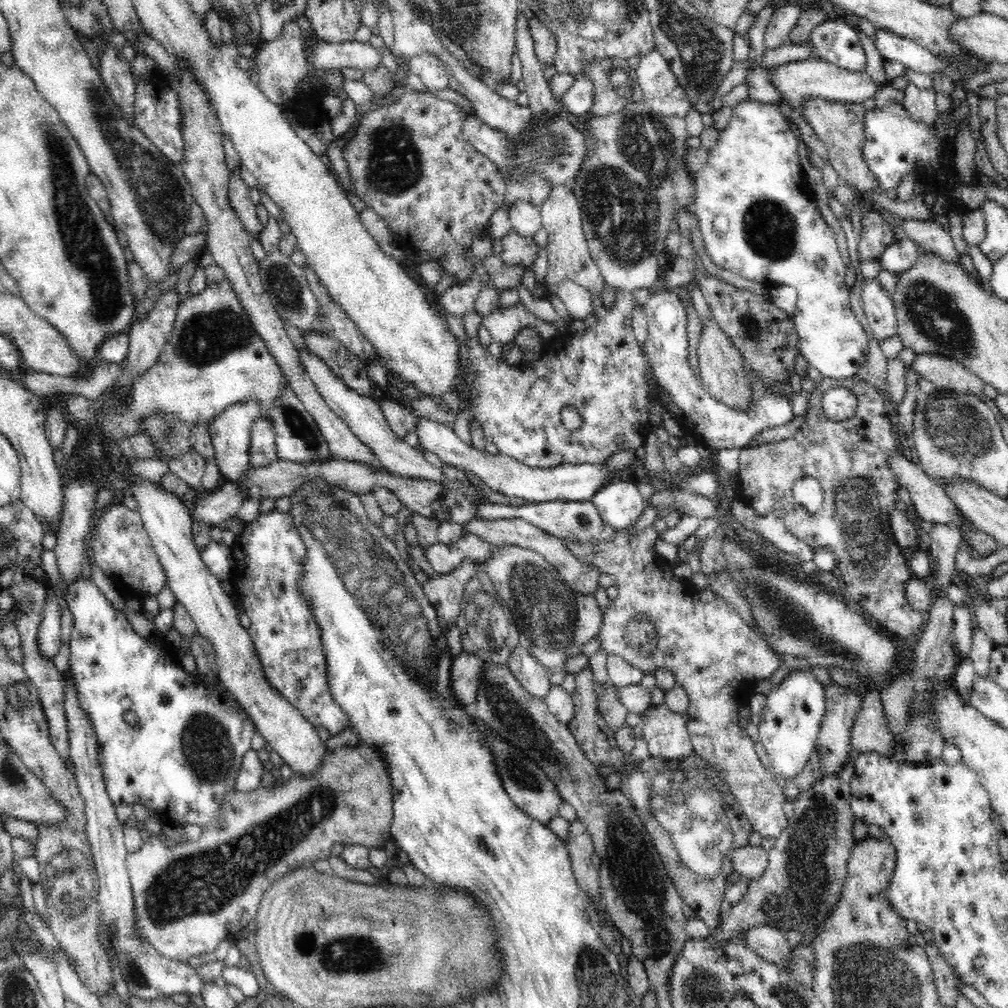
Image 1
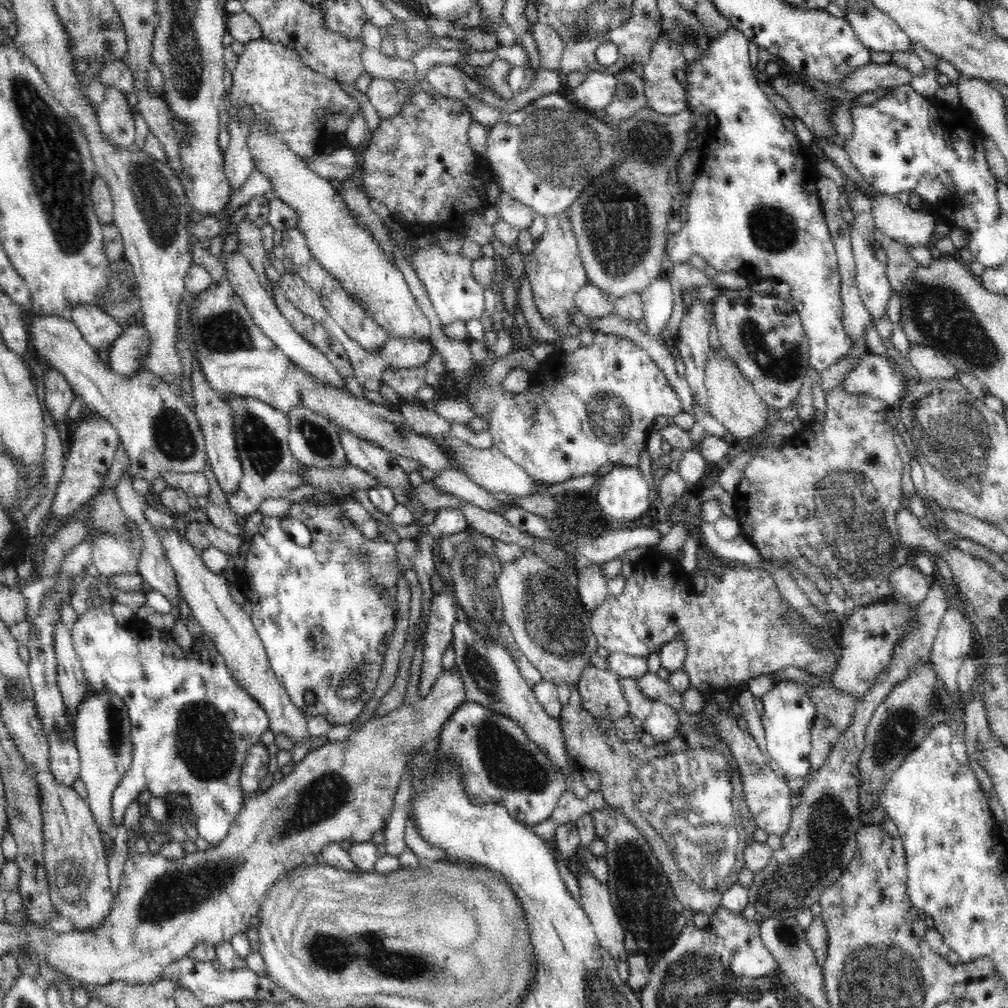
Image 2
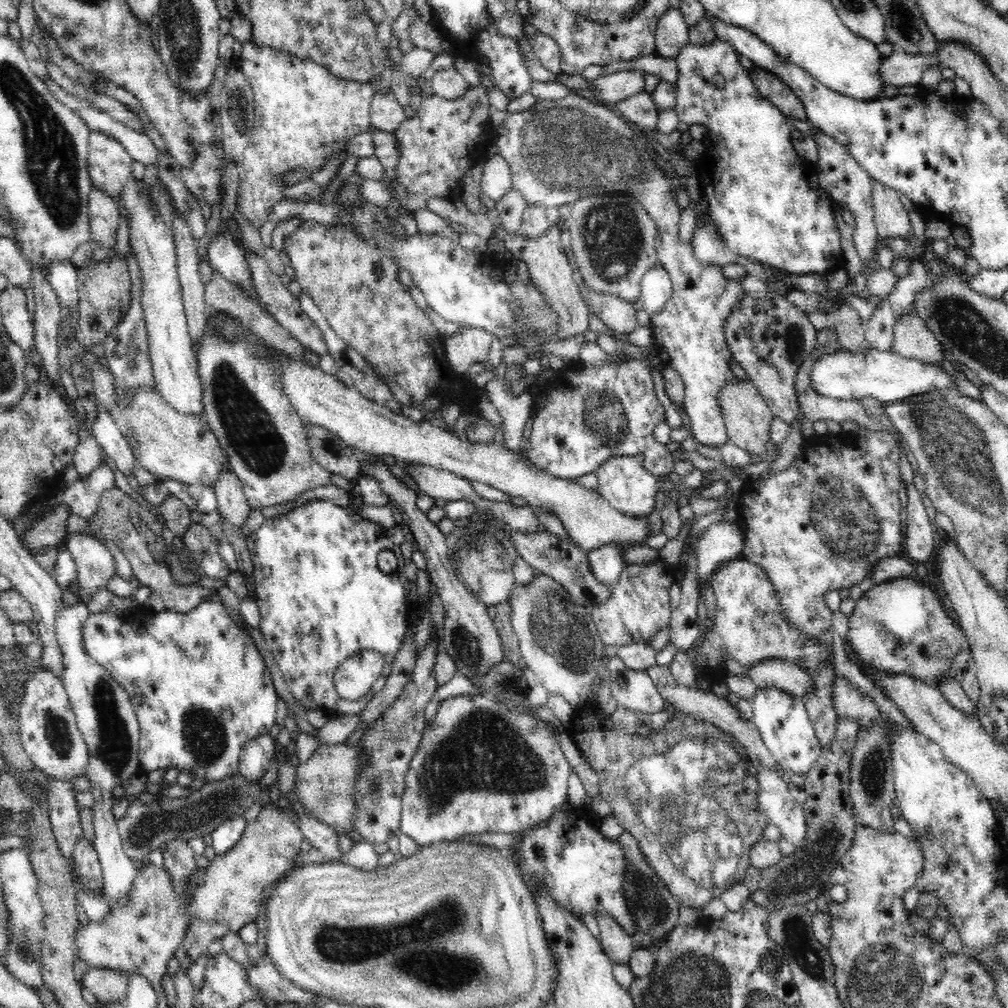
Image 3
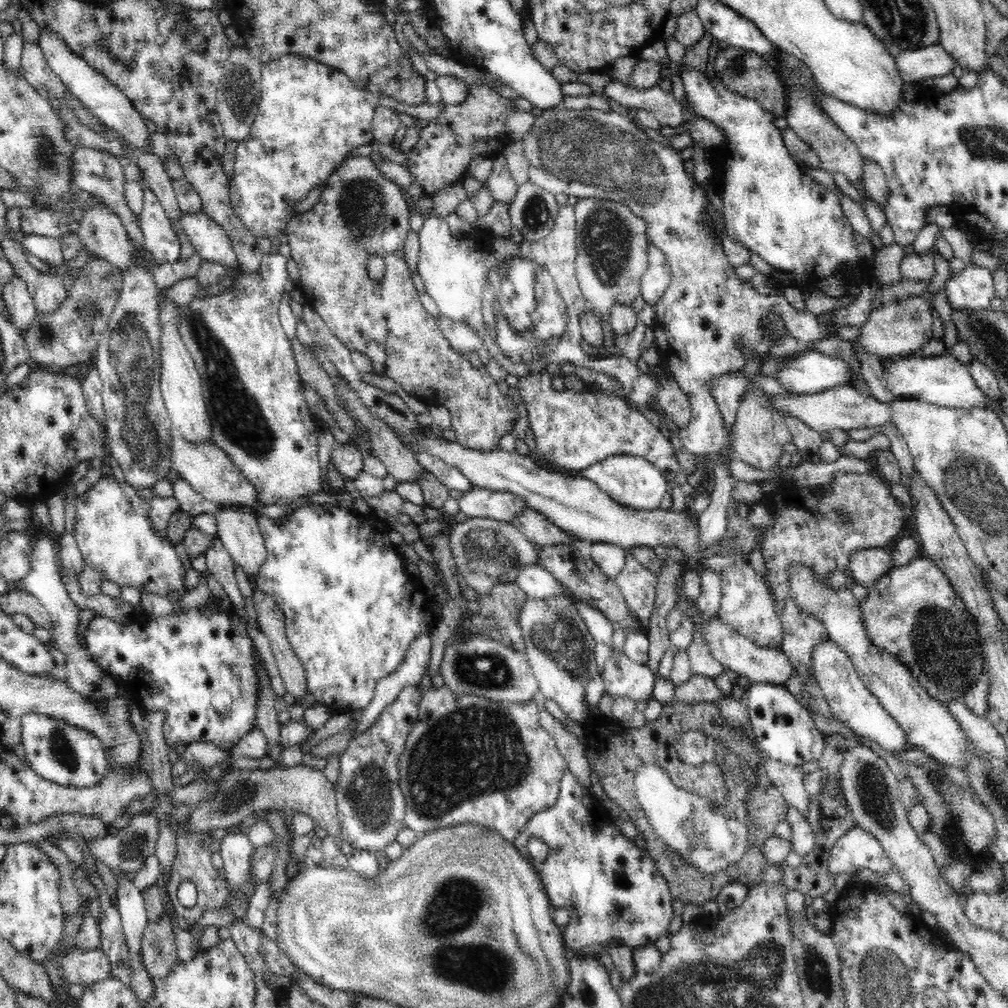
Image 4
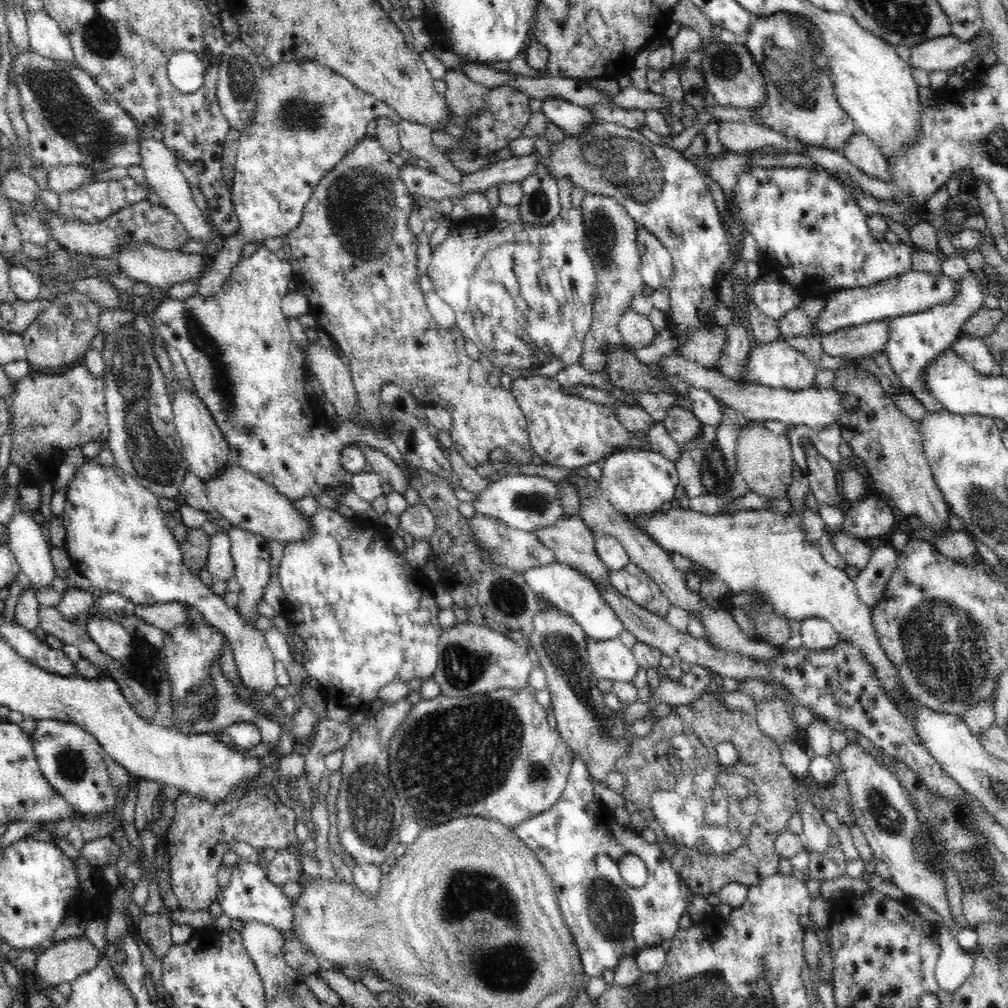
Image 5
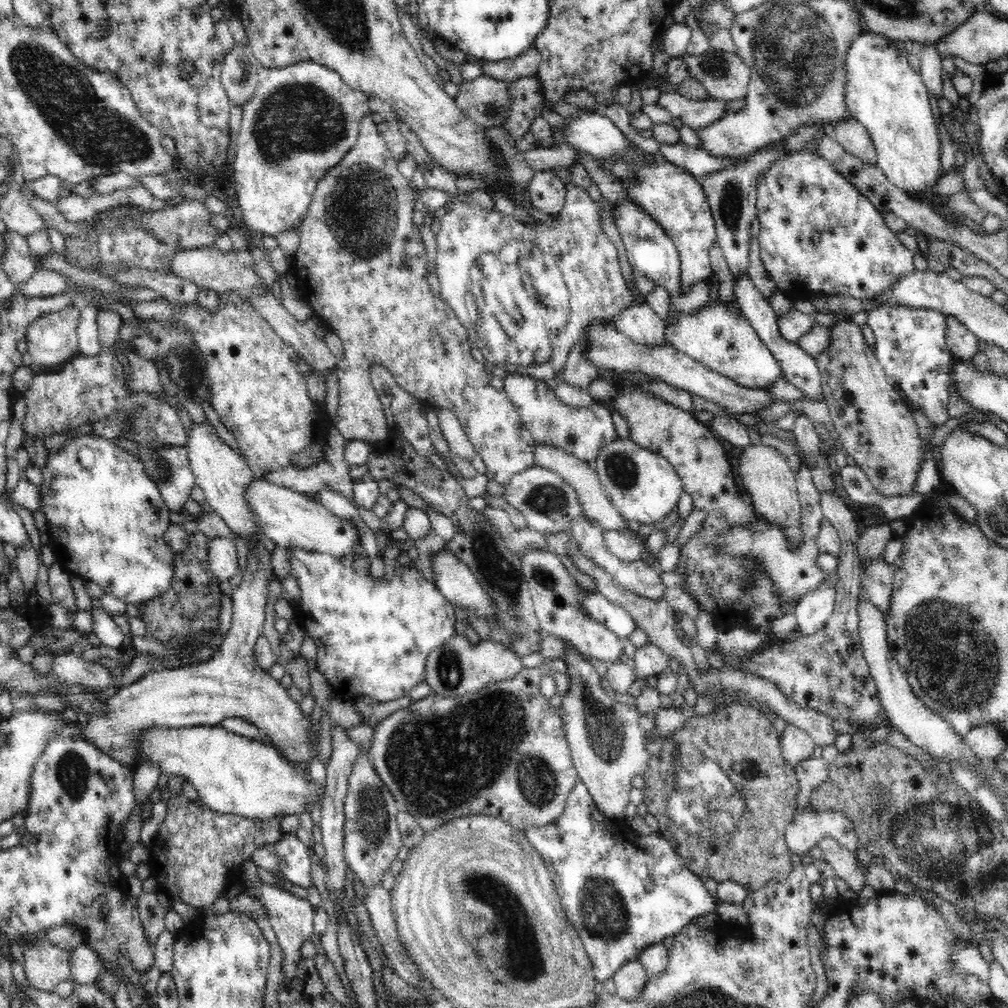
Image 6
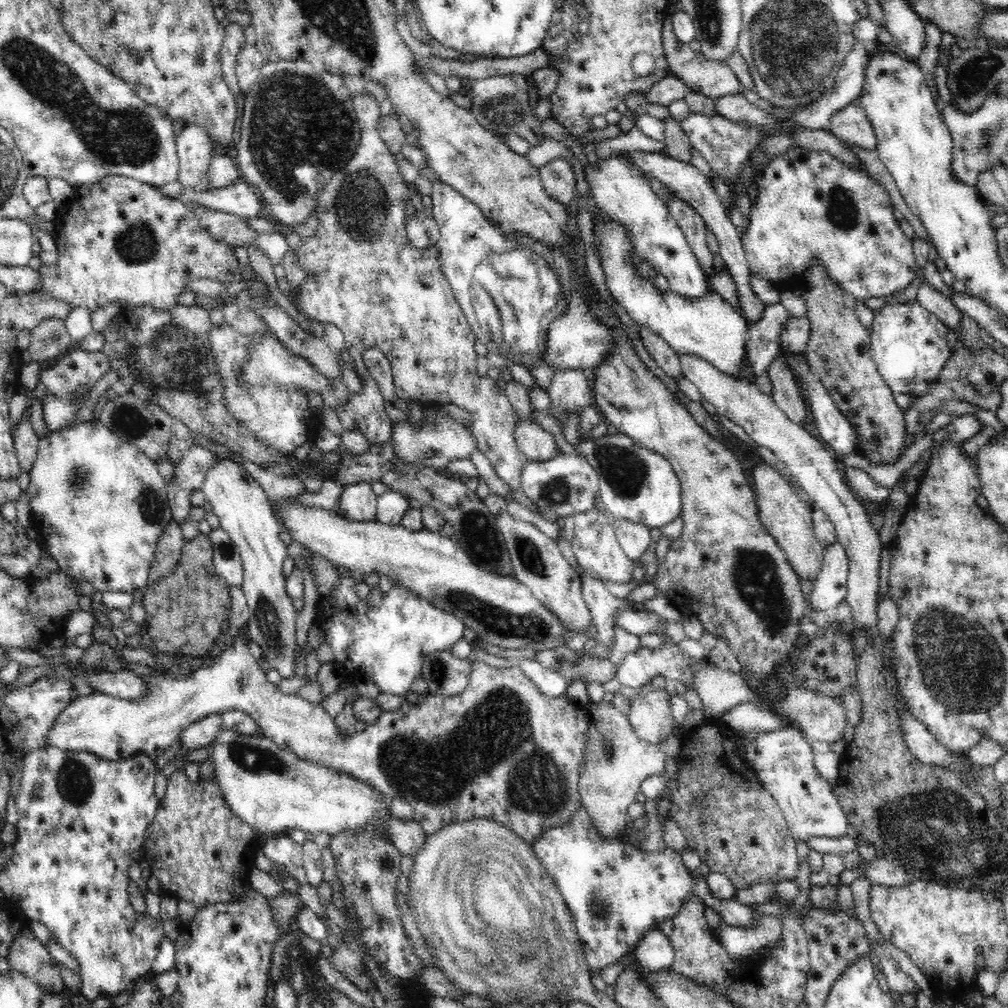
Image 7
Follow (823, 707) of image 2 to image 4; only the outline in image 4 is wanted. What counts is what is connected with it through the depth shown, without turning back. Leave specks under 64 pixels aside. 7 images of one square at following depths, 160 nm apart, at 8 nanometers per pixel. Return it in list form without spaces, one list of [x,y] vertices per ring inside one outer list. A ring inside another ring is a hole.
[[[682,575],[676,577],[676,604],[675,609],[678,609],[682,614],[686,614],[689,620],[698,629],[700,636],[707,642],[708,648],[712,656],[722,663],[726,670],[732,675],[741,675],[748,678],[751,683],[772,683],[775,685],[784,685],[784,683],[793,674],[793,666],[786,653],[782,650],[778,651],[775,648],[762,648],[744,638],[740,633],[736,633],[734,628],[726,625],[718,615],[711,616],[707,623],[702,619],[702,613],[698,611],[697,602],[688,600],[686,592],[684,592],[684,580]]]

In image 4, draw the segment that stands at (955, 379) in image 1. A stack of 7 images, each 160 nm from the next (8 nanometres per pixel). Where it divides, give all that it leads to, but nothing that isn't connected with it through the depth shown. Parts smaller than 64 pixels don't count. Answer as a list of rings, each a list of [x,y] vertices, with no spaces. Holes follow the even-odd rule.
[[[923,296],[906,297],[884,304],[879,309],[872,309],[866,322],[859,327],[859,335],[854,341],[868,354],[881,358],[908,356],[932,339],[932,318],[929,302]]]

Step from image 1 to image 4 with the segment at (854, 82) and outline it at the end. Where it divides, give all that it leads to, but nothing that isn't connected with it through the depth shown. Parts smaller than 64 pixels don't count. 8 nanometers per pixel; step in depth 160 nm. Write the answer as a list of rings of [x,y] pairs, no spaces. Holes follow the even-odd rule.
[[[938,43],[919,50],[901,50],[895,60],[902,81],[911,83],[918,83],[928,76],[946,76],[957,66]]]

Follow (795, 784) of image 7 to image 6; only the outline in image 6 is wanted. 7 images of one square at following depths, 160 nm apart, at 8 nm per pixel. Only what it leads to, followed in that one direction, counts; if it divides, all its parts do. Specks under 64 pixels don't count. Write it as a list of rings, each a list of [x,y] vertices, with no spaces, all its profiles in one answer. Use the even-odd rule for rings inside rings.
[[[787,724],[785,729],[780,736],[781,752],[787,764],[795,769],[798,762],[813,756],[815,745],[811,737],[797,726]],[[810,804],[806,805],[804,811],[796,808],[793,822],[787,826],[785,832],[785,841],[790,852],[799,855],[806,854],[810,852],[810,849],[817,844],[820,838],[824,838],[824,836],[832,837],[834,840],[837,840],[840,845],[844,846],[844,848],[850,849],[854,854],[857,854],[857,848],[860,847],[852,821],[848,820],[844,813],[840,811],[816,811]]]

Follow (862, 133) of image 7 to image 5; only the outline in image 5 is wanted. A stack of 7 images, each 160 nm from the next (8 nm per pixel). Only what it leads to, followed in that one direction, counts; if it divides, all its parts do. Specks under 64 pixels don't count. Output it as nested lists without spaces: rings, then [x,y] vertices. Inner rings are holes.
[[[855,133],[848,140],[842,154],[864,174],[888,181],[888,160],[882,156],[866,134]]]

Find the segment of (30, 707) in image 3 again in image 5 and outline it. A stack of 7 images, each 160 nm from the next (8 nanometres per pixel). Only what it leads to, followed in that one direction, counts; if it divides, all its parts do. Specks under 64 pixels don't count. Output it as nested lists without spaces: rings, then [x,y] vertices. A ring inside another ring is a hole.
[[[39,720],[35,728],[30,736],[33,754],[36,755],[37,763],[48,784],[51,784],[51,787],[80,813],[102,813],[113,809],[115,788],[110,779],[109,759],[103,753],[103,746],[96,741],[96,738],[85,732],[81,726],[64,721]]]

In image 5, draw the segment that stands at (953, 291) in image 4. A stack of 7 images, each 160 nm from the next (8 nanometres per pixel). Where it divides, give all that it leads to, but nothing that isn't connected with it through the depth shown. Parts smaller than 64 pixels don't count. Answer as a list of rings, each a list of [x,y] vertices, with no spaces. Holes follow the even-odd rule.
[[[974,271],[963,276],[958,285],[958,296],[952,302],[944,302],[944,304],[936,304],[932,308],[924,311],[913,312],[910,314],[895,316],[887,319],[888,336],[885,344],[885,354],[890,362],[894,374],[900,384],[922,403],[925,411],[944,412],[946,407],[941,406],[940,402],[935,402],[927,390],[923,390],[923,384],[919,380],[919,376],[923,373],[925,366],[930,361],[936,360],[946,349],[951,348],[952,341],[955,336],[962,330],[962,325],[968,320],[982,305],[988,294],[982,290],[982,283],[979,282],[980,277],[976,277]]]

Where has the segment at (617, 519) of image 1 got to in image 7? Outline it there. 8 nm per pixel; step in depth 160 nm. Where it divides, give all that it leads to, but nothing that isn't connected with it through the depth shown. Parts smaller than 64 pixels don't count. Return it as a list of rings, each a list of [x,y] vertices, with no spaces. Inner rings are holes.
[[[622,433],[587,440],[576,450],[596,470],[600,480],[598,492],[612,519],[630,520],[651,530],[660,529],[681,514],[681,483],[661,454],[641,448]]]

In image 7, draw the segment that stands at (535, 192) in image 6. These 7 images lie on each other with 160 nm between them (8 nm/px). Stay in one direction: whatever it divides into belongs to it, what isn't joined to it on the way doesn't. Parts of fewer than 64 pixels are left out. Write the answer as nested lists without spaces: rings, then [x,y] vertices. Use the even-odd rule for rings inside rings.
[[[555,158],[546,166],[538,168],[544,191],[548,197],[568,205],[576,194],[576,174],[572,164],[564,158]]]

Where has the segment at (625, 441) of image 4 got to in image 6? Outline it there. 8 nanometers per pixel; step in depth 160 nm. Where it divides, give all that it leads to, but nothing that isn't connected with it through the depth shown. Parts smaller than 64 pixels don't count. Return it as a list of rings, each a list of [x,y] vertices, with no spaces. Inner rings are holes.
[[[509,374],[504,380],[503,390],[516,407],[524,426],[531,432],[535,443],[542,447],[554,447],[577,459],[593,463],[604,445],[617,438],[610,410],[598,401],[588,408],[566,406],[551,390],[550,382],[531,376]]]

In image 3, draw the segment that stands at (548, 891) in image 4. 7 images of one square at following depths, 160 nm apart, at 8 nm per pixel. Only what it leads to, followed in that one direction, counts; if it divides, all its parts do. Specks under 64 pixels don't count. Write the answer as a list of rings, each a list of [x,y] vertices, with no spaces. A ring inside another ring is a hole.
[[[567,798],[546,820],[538,823],[535,827],[531,827],[521,838],[521,841],[518,841],[519,845],[515,846],[514,849],[518,851],[520,858],[526,858],[526,860],[520,860],[522,869],[526,873],[536,875],[538,881],[542,879],[546,881],[550,885],[554,899],[560,905],[564,905],[566,909],[572,909],[581,919],[586,914],[592,914],[596,917],[600,912],[605,912],[626,933],[633,935],[638,929],[633,924],[632,914],[629,914],[629,910],[625,906],[625,900],[621,896],[621,882],[623,881],[623,869],[625,868],[624,854],[621,852],[621,846],[617,840],[608,839],[602,835],[599,829],[602,819],[597,813],[596,805],[592,805],[590,808],[576,808]],[[540,848],[544,850],[544,858],[536,860],[534,852],[540,850]]]

